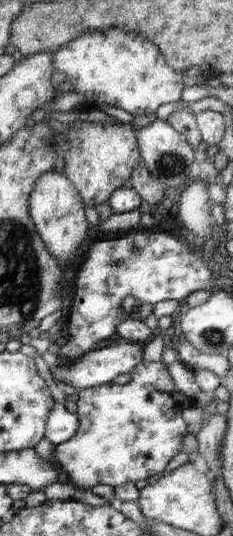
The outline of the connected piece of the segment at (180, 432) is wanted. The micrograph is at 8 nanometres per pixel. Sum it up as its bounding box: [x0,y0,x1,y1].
[52,360,196,490]

